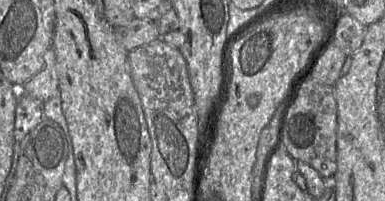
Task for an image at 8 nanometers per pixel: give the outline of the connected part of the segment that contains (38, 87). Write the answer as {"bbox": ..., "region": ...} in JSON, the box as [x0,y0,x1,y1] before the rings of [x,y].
{"bbox":[19,46,58,103],"region":[[[50,46],[44,54],[44,66],[32,79],[19,88],[20,95],[29,95],[45,103],[58,94],[56,55]]]}

